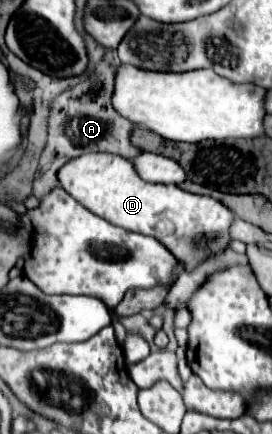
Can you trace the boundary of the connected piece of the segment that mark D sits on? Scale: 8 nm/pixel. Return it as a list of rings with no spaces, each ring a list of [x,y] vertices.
[[[80,155],[58,171],[58,179],[60,185],[92,213],[122,229],[158,239],[184,265],[186,271],[196,269],[210,257],[210,253],[220,253],[230,247],[230,227],[236,219],[234,211],[212,197],[194,195],[176,185],[146,183],[138,177],[134,163],[120,155]]]

